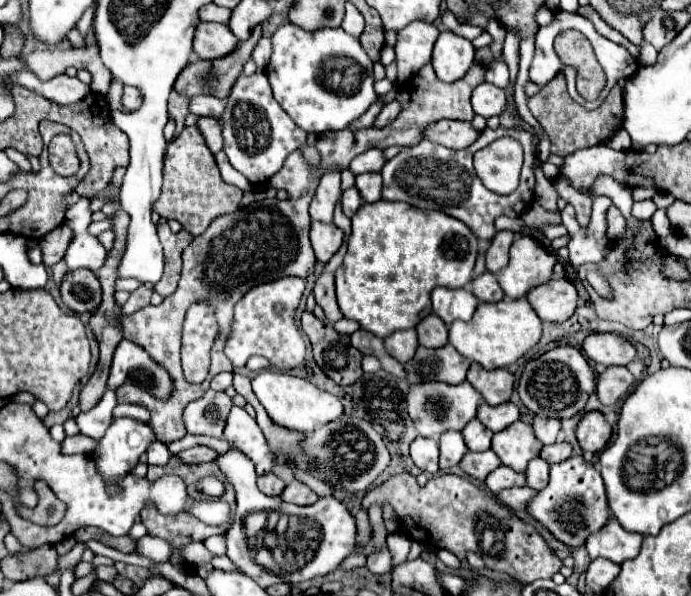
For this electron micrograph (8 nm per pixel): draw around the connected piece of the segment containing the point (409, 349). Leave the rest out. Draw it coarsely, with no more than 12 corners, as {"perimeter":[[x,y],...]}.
{"perimeter":[[397,330],[383,338],[385,350],[399,362],[415,354],[417,332]]}

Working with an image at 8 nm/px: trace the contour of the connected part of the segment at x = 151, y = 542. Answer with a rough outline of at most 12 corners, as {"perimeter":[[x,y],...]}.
{"perimeter":[[143,536],[137,554],[155,562],[169,560],[169,544]]}

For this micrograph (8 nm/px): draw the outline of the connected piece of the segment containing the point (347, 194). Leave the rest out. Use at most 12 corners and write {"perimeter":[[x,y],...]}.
{"perimeter":[[347,188],[341,196],[341,208],[347,218],[359,210],[361,200],[357,188]]}

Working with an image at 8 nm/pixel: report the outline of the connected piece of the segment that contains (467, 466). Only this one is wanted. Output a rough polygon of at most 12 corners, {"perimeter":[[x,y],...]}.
{"perimeter":[[493,450],[467,452],[459,462],[465,474],[481,480],[501,466]]}

